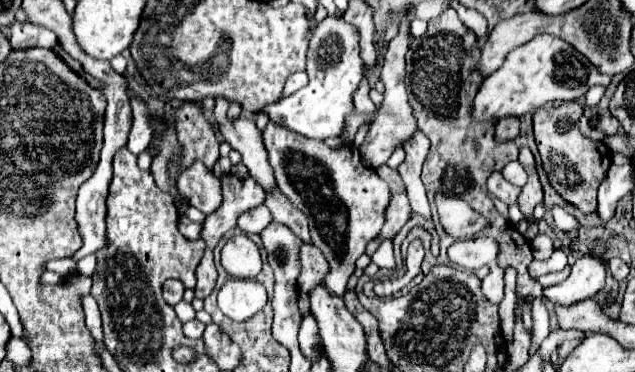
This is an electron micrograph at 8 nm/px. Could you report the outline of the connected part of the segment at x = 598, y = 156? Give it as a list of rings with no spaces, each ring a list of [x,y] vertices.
[[[577,102],[561,104],[555,108],[539,108],[533,114],[535,142],[543,160],[543,170],[557,194],[583,214],[595,212],[597,188],[611,166],[611,150],[597,140],[581,134],[579,118],[583,116],[583,106]]]

